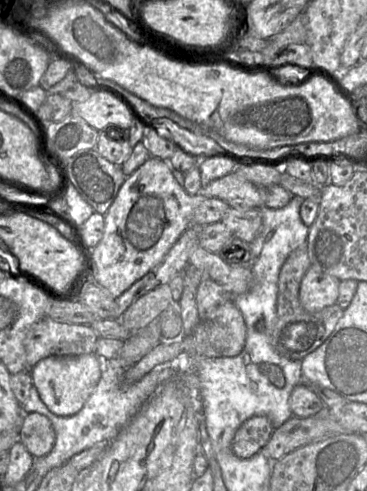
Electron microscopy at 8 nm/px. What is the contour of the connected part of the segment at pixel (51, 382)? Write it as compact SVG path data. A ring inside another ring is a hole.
M96 354L49 356L40 360L29 373L39 396L55 415L70 417L78 413L95 390L103 371L103 361Z

